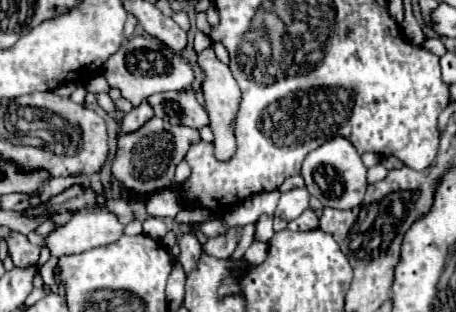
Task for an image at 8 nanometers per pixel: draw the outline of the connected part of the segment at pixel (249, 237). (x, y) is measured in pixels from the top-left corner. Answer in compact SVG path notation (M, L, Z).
M248 224L243 227L241 240L230 258L233 260L239 260L242 258L249 246L255 241L255 232L255 224Z

